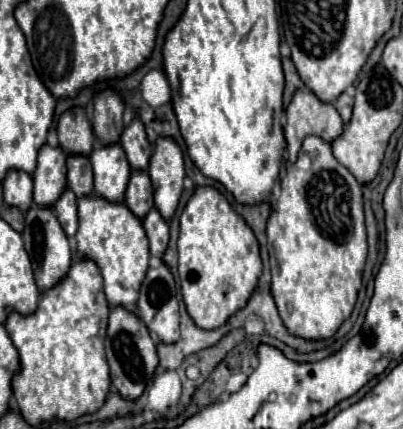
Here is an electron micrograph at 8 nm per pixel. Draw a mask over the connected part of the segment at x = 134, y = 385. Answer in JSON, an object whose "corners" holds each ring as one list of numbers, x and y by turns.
{"corners":[[121,306,111,308,105,352,107,352,107,362,109,362,109,368,111,368,111,384,117,388,121,398,137,400,143,394,147,382,153,378,153,374,157,370,157,364,159,364,157,346,151,340,149,330,143,324,143,320,139,320,133,312,127,312]]}

